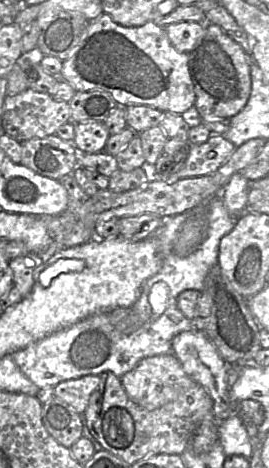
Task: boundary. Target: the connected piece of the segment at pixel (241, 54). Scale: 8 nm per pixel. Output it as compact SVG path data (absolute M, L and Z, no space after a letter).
M207 24L205 34L188 53L189 72L196 95L194 105L201 119L230 119L245 107L252 87L251 61L251 55L220 26Z

